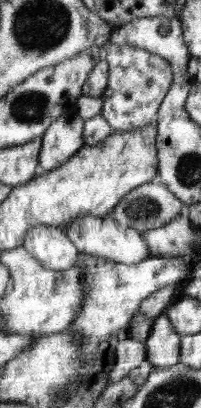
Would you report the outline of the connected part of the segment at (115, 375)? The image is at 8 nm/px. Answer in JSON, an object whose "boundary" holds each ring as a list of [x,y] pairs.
{"boundary":[[[130,328],[118,332],[117,339],[115,364],[108,377],[110,382],[119,382],[134,368],[138,368],[147,361],[145,343],[134,341],[130,335]]]}

